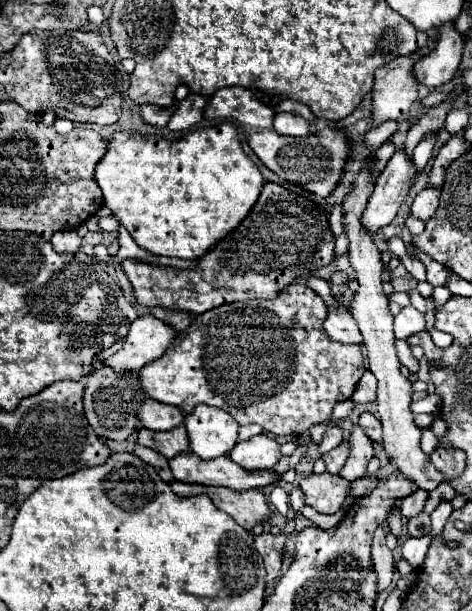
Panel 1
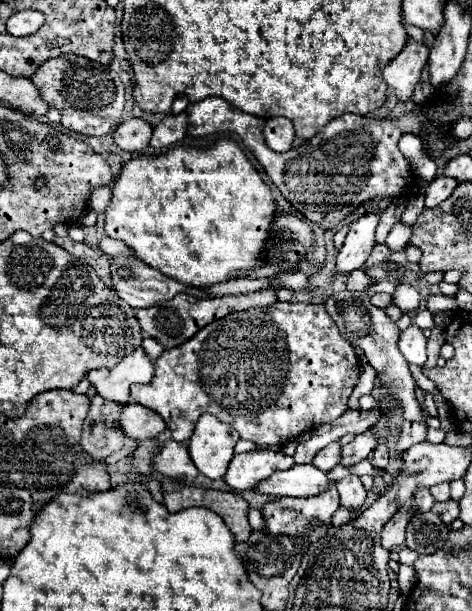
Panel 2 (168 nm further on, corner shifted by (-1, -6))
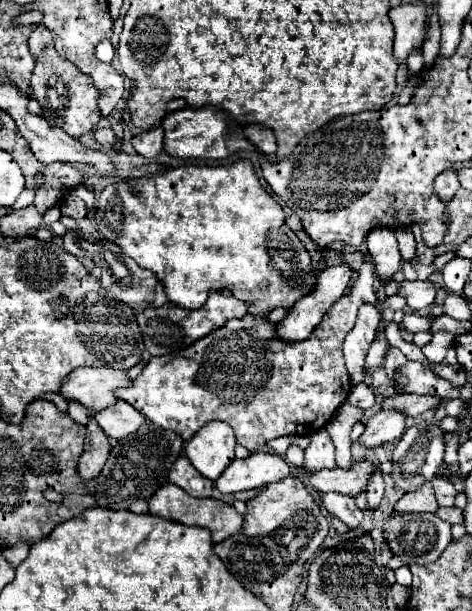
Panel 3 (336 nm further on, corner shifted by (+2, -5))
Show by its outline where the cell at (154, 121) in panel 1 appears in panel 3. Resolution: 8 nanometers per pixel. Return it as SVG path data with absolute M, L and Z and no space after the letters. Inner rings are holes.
M99 127L99 129L95 129L93 137L95 137L95 141L97 141L99 145L103 145L105 149L113 149L113 143L115 143L115 135L113 135L113 131L111 131L111 129Z

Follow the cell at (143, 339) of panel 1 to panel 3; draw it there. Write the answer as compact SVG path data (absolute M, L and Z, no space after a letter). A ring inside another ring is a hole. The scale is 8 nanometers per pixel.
M79 367L65 379L59 389L59 395L65 401L77 401L87 409L103 411L117 403L117 397L111 391L129 385L131 379L125 371L113 371L111 367Z

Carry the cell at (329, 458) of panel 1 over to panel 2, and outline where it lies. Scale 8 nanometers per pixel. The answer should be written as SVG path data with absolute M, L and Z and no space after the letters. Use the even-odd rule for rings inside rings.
M372 432L358 434L350 444L342 446L340 464L346 466L346 468L350 468L350 466L362 462L364 458L368 458L368 454L374 450L376 444L378 444L378 434L372 434Z

